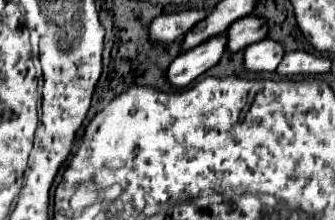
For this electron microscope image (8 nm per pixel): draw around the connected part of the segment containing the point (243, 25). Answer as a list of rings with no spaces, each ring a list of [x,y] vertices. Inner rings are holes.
[[[242,17],[236,23],[230,25],[228,29],[228,51],[240,51],[246,49],[252,43],[262,41],[268,35],[268,25],[266,19],[262,17]]]

